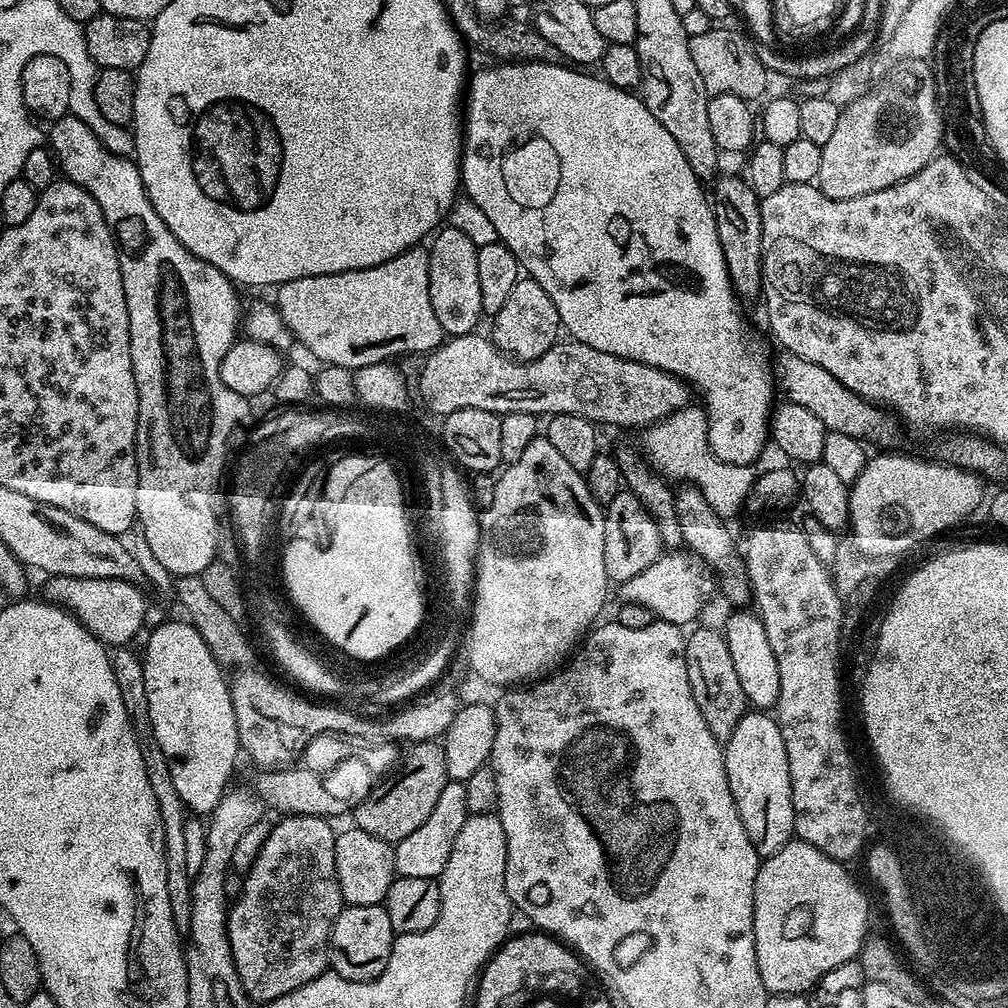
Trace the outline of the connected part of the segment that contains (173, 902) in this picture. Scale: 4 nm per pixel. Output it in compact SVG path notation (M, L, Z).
M128 646L117 647L110 659L118 690L122 693L122 702L125 705L127 717L130 718L131 729L134 730L135 741L138 742L138 750L141 751L142 762L145 763L150 790L157 799L158 812L162 817L164 853L166 854L166 890L169 891L170 910L174 917L175 928L184 936L190 928L190 898L192 897L192 874L186 868L185 822L188 819L188 812L178 796L178 790L174 787L168 759L154 736L153 723L150 720L147 705L143 661Z

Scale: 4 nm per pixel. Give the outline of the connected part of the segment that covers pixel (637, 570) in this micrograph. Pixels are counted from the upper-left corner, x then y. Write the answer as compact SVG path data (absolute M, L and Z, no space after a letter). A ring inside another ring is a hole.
M621 490L604 508L604 529L606 530L606 574L613 585L618 586L646 570L646 566L655 564L662 555L662 541L658 526L640 497L631 490Z

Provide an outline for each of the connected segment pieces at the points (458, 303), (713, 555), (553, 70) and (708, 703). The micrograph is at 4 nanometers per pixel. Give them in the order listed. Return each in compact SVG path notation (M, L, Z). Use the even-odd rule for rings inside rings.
M451 226L444 227L431 237L432 244L430 243L428 248L430 306L434 306L434 315L449 337L471 336L477 331L476 323L482 320L482 293L478 287L476 253L478 245L470 242L470 238L462 234L462 230Z
M684 486L681 492L674 496L676 517L682 526L682 544L691 555L699 556L705 565L718 577L718 592L721 592L732 606L744 606L753 599L752 583L748 580L748 568L744 564L743 555L736 556L736 544L732 541L732 532L727 528L725 521L715 510L712 504L702 498L702 494L691 487Z
M504 62L499 65L501 68L484 68L476 77L471 77L470 83L467 85L466 92L472 97L468 100L468 121L463 121L462 124L462 155L458 160L458 176L462 181L462 192L469 200L473 200L478 206L482 206L482 211L490 217L490 222L496 231L496 238L499 243L504 244L516 255L516 261L520 263L521 269L531 279L538 282L538 286L542 286L542 290L546 290L546 294L550 294L550 302L554 302L554 310L558 310L558 318L560 319L560 327L565 333L569 332L571 339L577 344L589 344L594 346L594 350L602 350L606 354L614 354L618 358L626 358L634 362L642 362L646 366L654 366L663 372L669 372L671 376L679 376L685 384L694 386L700 391L702 407L704 414L707 417L708 441L712 447L712 453L716 455L722 462L727 464L746 464L749 466L755 465L755 460L759 458L760 451L764 448L764 443L767 445L770 440L770 417L774 411L774 403L772 404L772 388L774 392L774 372L768 369L768 352L756 340L748 340L748 332L744 329L744 324L740 321L740 304L735 288L732 287L732 279L728 273L726 266L726 258L722 254L722 246L718 238L718 230L716 229L716 213L713 211L713 205L710 203L710 196L704 193L705 185L702 183L699 176L694 174L694 170L690 170L690 162L686 158L686 154L678 146L678 142L674 142L674 138L670 135L670 130L666 130L666 126L662 126L662 122L658 122L658 118L654 118L654 114L650 114L650 110L645 106L643 99L636 98L632 100L633 93L626 88L616 88L609 80L601 78L599 75L587 76L587 71L577 70L572 66L565 66L563 63L531 63L531 62Z
M693 627L687 633L684 641L684 657L686 658L686 670L690 678L690 690L694 694L694 702L698 702L698 710L702 710L702 718L706 718L706 726L710 728L710 734L721 742L727 742L730 734L738 726L745 712L749 711L750 705L746 693L742 691L742 685L738 682L738 673L734 671L734 661L730 658L730 646L726 642L723 631L718 628Z

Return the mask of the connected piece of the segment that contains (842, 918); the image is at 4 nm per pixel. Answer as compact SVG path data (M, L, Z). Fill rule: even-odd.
M799 838L789 840L786 846L782 846L782 850L778 850L761 863L754 886L754 942L756 943L758 974L762 974L762 982L771 995L803 996L811 993L811 988L815 989L821 978L830 974L830 970L834 970L834 966L842 966L842 962L850 962L859 957L860 947L863 946L864 938L870 932L870 928L868 928L868 900L864 897L863 890L856 885L855 878L844 868L846 867L841 861L834 857L828 857L820 848L807 844L806 841Z

